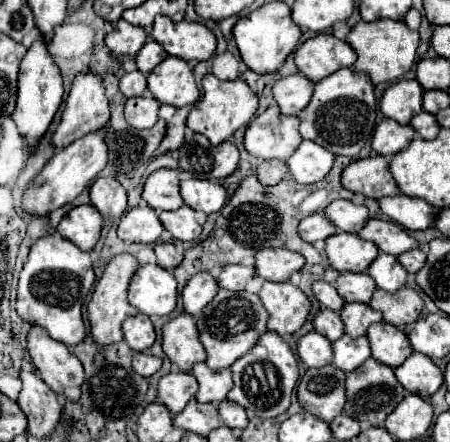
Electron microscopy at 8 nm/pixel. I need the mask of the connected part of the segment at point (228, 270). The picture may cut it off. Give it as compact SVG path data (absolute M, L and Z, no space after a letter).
M226 265L222 275L218 277L218 285L228 291L242 291L250 279L256 277L254 267L244 265Z

